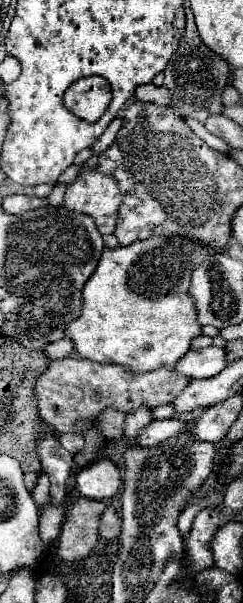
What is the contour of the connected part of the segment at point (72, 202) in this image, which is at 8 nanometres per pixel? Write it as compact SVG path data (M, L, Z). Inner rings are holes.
M96 166L84 168L64 196L64 206L84 212L96 220L100 234L112 234L118 218L122 194L116 178L102 174Z

